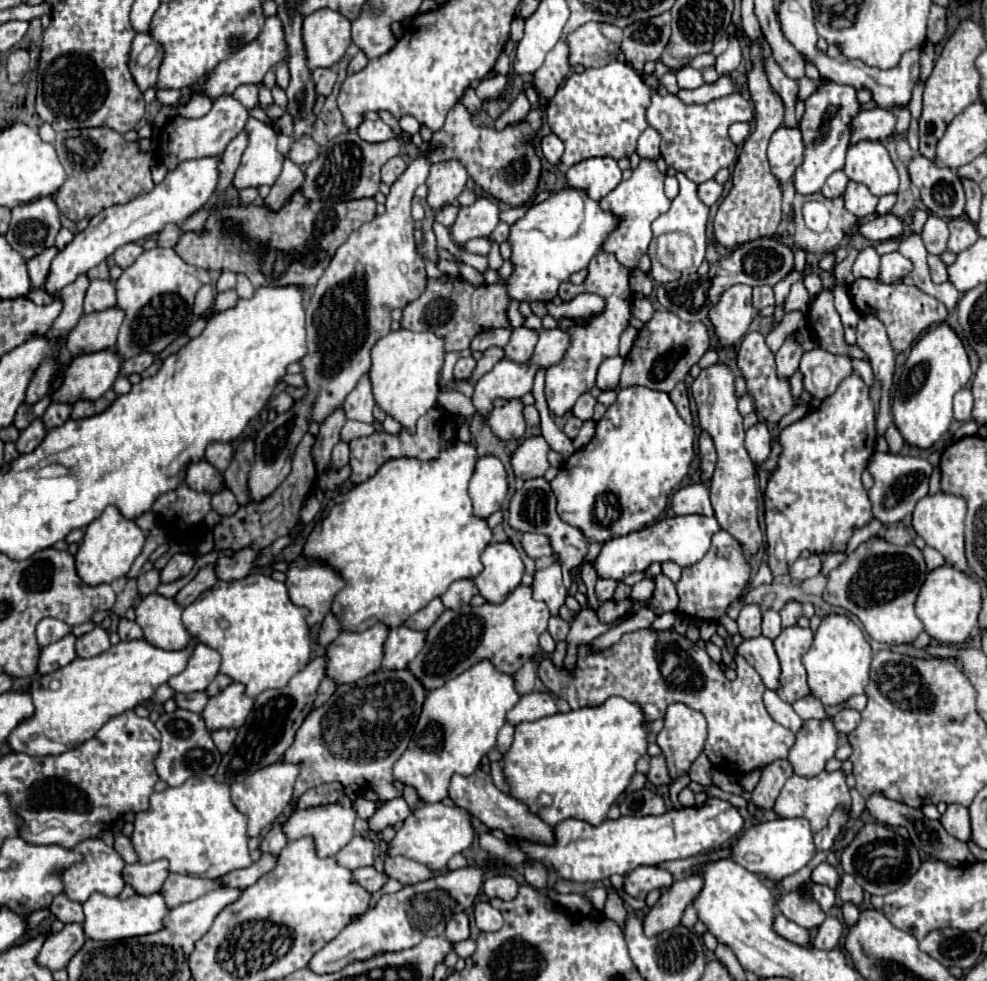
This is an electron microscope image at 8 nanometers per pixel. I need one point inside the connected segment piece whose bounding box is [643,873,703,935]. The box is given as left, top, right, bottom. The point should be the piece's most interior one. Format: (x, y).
(667, 913)

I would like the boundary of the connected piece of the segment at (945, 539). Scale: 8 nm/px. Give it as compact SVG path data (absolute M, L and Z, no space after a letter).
M949 493L925 495L913 509L913 529L917 531L917 535L921 535L929 547L937 549L945 557L945 561L959 571L967 571L965 547L963 547L965 513L967 513L965 499L957 495L949 495Z

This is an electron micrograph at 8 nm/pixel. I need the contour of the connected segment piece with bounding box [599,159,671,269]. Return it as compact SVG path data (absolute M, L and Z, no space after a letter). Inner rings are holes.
M641 159L639 167L633 171L631 179L621 181L607 197L603 197L599 201L599 205L603 209L623 217L623 223L611 233L611 239L607 239L607 243L603 245L603 251L611 251L619 259L619 263L623 263L627 269L635 269L639 265L639 259L643 255L647 255L649 243L653 239L651 223L661 213L667 213L671 207L671 201L665 197L665 191L663 191L663 181L665 181L665 175L657 169L655 161Z

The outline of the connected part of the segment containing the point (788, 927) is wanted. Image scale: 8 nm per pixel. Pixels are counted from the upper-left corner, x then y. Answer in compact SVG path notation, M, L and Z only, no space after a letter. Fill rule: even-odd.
M777 913L777 917L775 917L775 931L779 931L779 935L783 935L785 939L791 939L793 943L799 943L803 947L811 943L811 931L789 921L783 913Z

